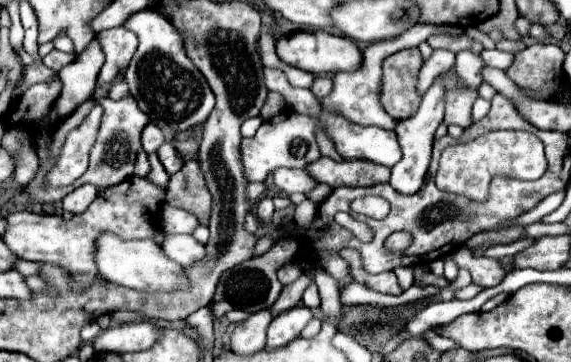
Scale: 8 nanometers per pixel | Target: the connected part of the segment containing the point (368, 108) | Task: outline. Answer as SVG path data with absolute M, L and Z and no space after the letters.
M417 24L417 26L409 28L407 32L403 32L397 38L381 40L381 42L375 42L375 44L367 46L365 52L363 52L363 60L365 62L363 62L363 66L359 70L355 70L355 72L339 72L339 74L333 76L333 90L331 90L329 96L325 96L321 100L323 110L339 114L339 116L343 116L349 122L359 124L359 126L379 126L379 128L385 128L385 130L393 130L395 128L395 120L383 110L379 102L383 58L387 58L387 56L391 56L391 54L395 54L395 52L399 52L403 48L419 46L429 36L445 34L451 28L453 26L447 26L447 24L441 24L441 26L437 26L437 24Z

